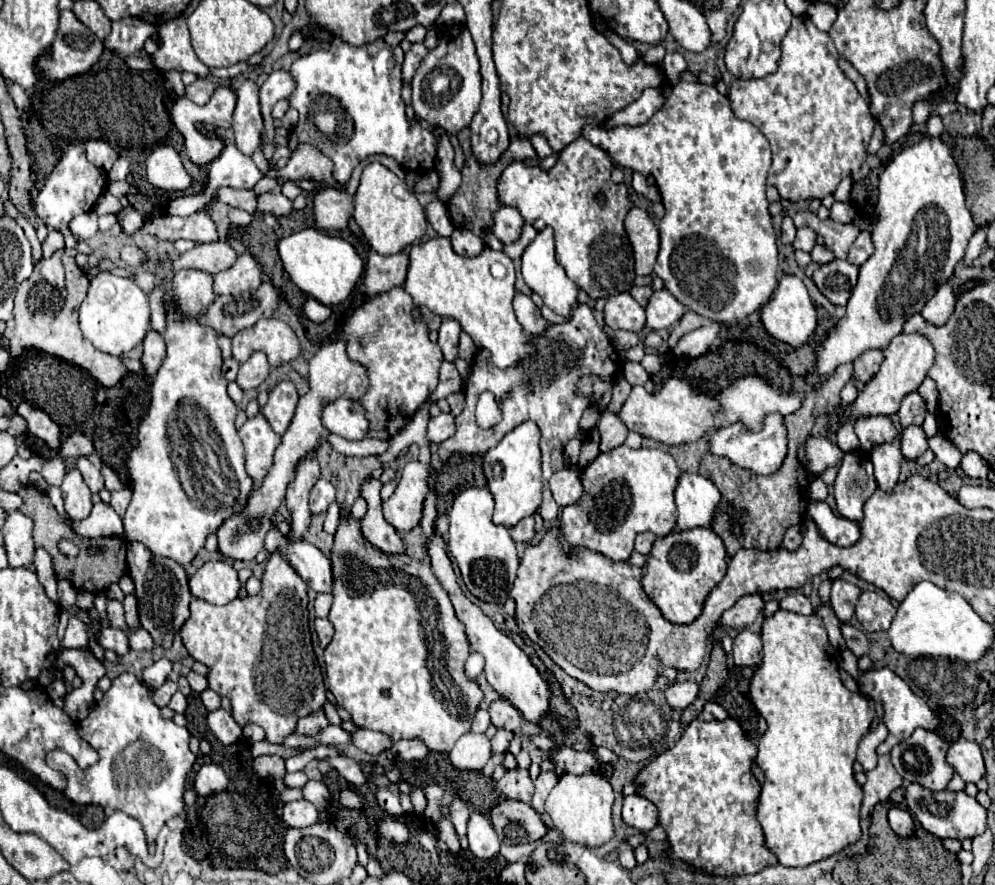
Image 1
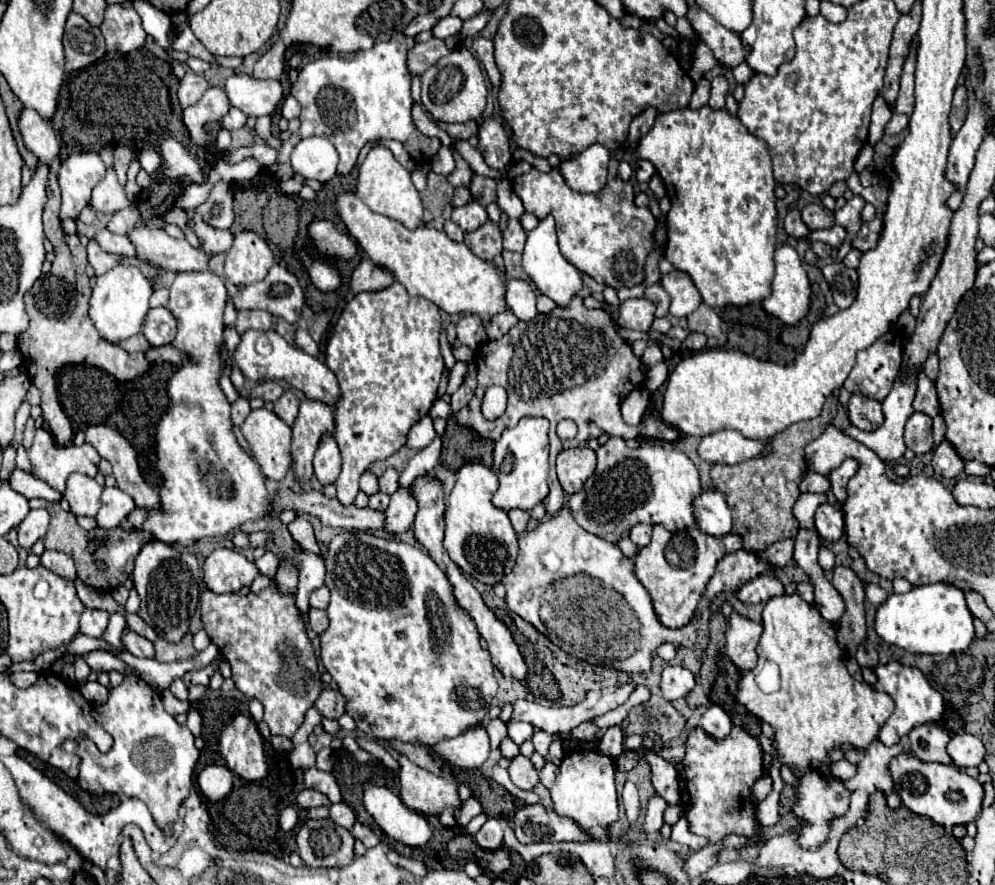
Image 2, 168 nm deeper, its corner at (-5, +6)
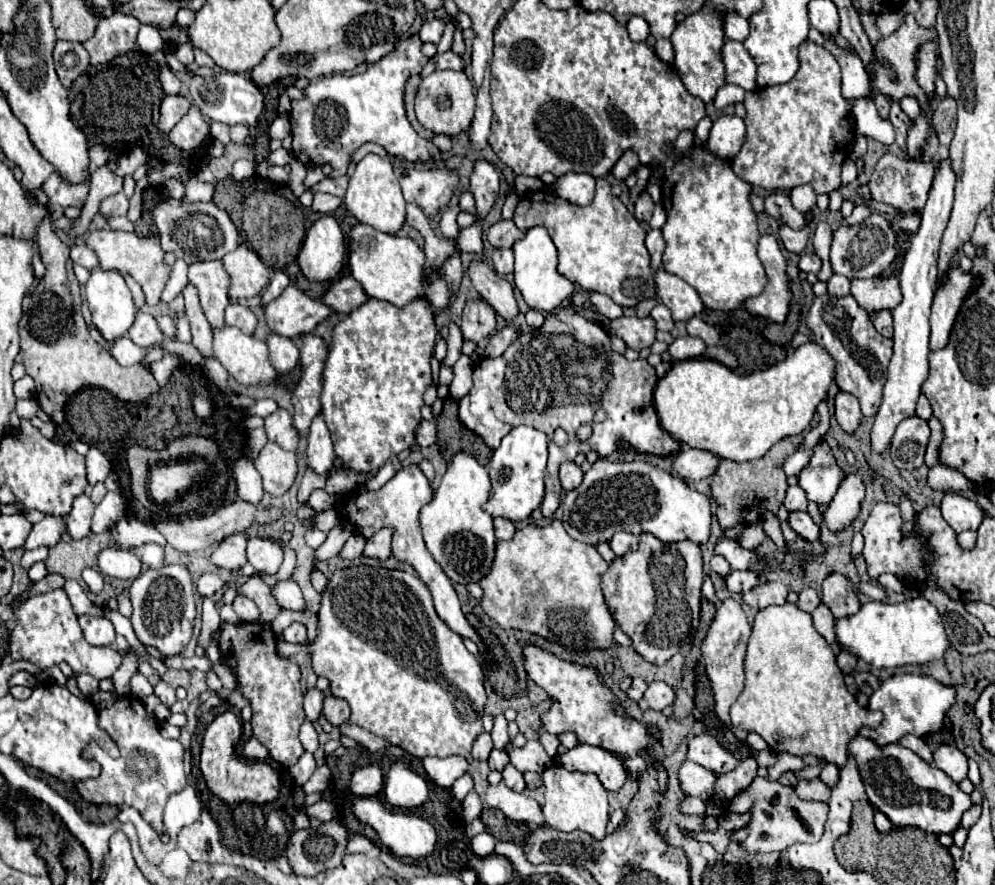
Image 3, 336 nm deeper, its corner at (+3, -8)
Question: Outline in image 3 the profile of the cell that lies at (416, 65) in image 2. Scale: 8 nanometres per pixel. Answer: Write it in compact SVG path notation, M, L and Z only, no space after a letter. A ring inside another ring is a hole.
M447 50L445 54L437 56L437 68L439 70L463 70L465 60L459 54L455 54L453 50Z

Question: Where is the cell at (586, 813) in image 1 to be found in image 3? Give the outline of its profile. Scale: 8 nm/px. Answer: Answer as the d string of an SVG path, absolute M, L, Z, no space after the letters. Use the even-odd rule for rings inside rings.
M561 764L549 766L541 776L545 786L545 804L543 804L545 824L563 832L585 830L593 838L601 840L605 836L605 828L609 822L609 804L607 804L607 790L601 786L597 776L583 772L569 772L561 768Z

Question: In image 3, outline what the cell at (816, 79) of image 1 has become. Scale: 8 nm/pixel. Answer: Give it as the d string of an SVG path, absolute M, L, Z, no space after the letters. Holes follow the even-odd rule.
M811 40L803 42L799 50L799 62L801 66L791 82L747 92L745 96L747 138L741 152L731 160L731 168L741 180L753 186L761 186L767 192L791 190L799 184L809 182L815 186L817 194L829 194L841 186L841 164L853 150L853 136L855 136L851 122L853 102L847 102L841 96L841 68L833 58L833 54L829 54L823 46L817 46Z

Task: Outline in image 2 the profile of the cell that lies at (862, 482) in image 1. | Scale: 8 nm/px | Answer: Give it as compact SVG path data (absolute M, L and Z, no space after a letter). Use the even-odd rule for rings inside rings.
M847 458L839 468L835 468L829 474L831 490L841 504L847 502L847 482L849 482L849 478L853 478L853 474L857 474L857 470L859 470L859 462L853 458Z

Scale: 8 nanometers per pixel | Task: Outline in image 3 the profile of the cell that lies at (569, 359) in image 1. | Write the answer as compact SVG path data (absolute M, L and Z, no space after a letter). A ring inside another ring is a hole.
M561 308L557 314L549 314L545 324L535 332L523 332L499 358L483 358L475 366L473 388L459 400L459 418L493 450L501 438L519 424L533 426L547 434L547 494L541 510L545 518L553 518L563 494L559 466L571 462L579 452L595 450L599 458L605 458L615 452L619 444L629 444L641 454L671 456L681 448L679 442L661 428L653 408L657 380L655 368L649 366L647 360L637 358L629 362L625 356L613 352L611 336L601 324L585 320L575 308ZM597 412L603 412L603 418L599 418ZM581 424L593 428L585 442L577 440L577 428ZM557 426L563 426L569 434L565 448L553 442Z

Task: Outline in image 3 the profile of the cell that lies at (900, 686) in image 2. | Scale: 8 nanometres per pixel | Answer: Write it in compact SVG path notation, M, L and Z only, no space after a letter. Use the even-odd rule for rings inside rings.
M895 674L887 678L877 692L869 698L869 710L881 710L883 722L877 728L861 728L861 736L871 738L877 746L887 746L891 742L899 742L905 734L925 736L931 732L939 732L943 726L943 718L947 710L955 704L955 686L941 684L933 676L917 676L917 674Z

